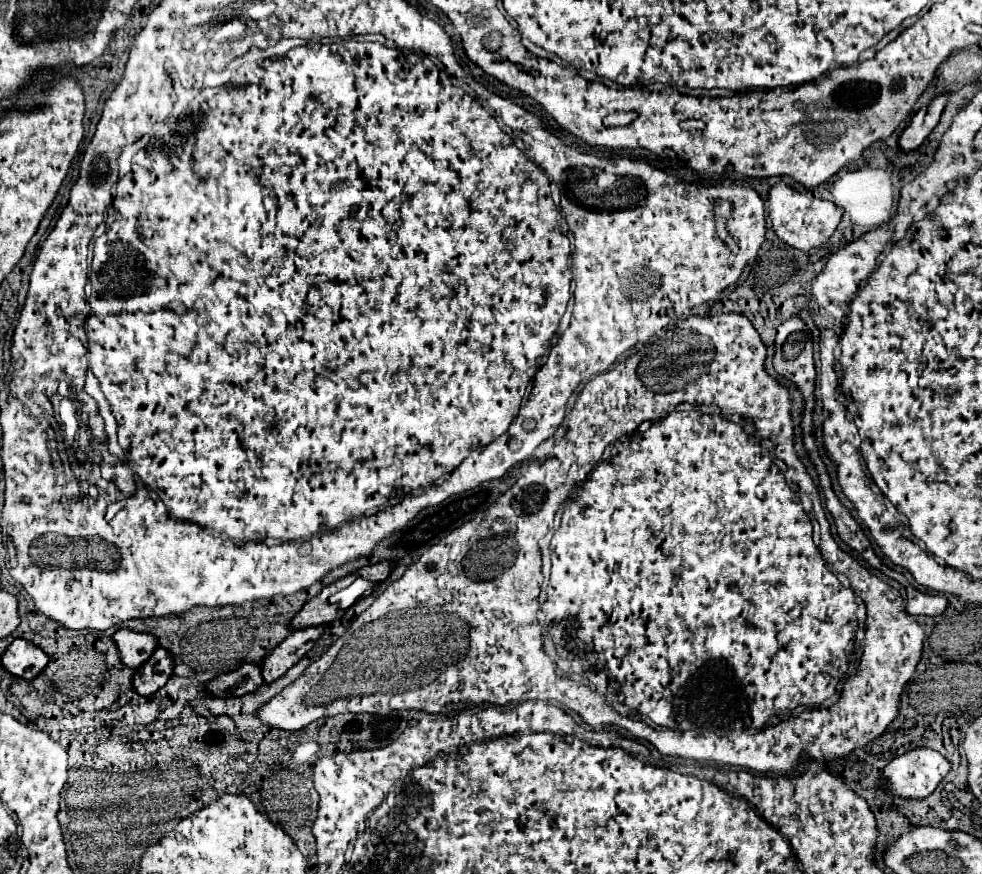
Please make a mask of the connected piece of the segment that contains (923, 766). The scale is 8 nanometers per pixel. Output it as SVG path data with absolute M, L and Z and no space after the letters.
M922 746L894 758L884 768L884 776L890 778L890 790L894 796L926 798L950 768L952 764L940 752Z

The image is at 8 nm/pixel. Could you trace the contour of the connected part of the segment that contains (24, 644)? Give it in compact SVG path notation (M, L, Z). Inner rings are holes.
M14 638L14 642L8 646L8 650L2 656L2 664L14 676L30 680L46 668L48 654L40 646L24 638ZM28 666L32 666L32 670L28 670Z

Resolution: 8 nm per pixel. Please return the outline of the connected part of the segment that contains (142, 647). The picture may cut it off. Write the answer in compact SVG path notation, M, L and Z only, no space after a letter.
M128 628L118 630L114 634L114 640L116 640L118 652L120 652L120 660L128 668L138 668L158 648L156 636L150 636L146 632L134 632L134 630L128 630Z

